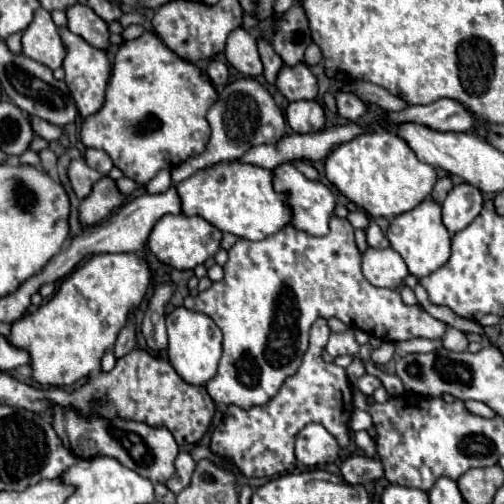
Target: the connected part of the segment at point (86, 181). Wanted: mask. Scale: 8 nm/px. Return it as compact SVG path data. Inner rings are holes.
M75 159L69 163L69 181L79 199L85 199L99 179L101 173L91 169L83 159Z

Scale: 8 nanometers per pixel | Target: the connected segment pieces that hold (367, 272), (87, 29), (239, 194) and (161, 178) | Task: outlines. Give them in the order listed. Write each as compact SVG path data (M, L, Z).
M369 247L363 253L363 275L375 287L395 289L409 275L409 271L403 257L395 249Z
M75 3L65 9L67 15L67 29L79 37L83 37L87 43L95 45L97 49L107 49L109 47L109 31L107 23L95 15L93 9L87 5Z
M239 161L215 165L215 169L203 169L187 181L175 185L183 203L185 215L199 215L223 233L259 241L291 223L293 211L287 205L287 193L275 191L273 173L257 165L243 165Z
M161 169L149 183L147 193L163 193L171 187L171 169Z

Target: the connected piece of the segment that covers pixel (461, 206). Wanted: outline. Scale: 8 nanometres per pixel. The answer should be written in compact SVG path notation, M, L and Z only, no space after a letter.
M469 183L455 185L441 205L443 225L447 227L449 233L455 235L479 215L481 207L483 207L483 199L481 199L479 189L475 189Z

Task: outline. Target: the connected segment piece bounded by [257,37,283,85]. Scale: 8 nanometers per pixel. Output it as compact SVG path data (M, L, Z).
M263 37L257 39L257 48L264 67L263 75L267 83L273 85L273 83L277 81L277 75L279 75L281 67L283 67L283 61L281 61L281 57L271 49L271 43L263 39Z

